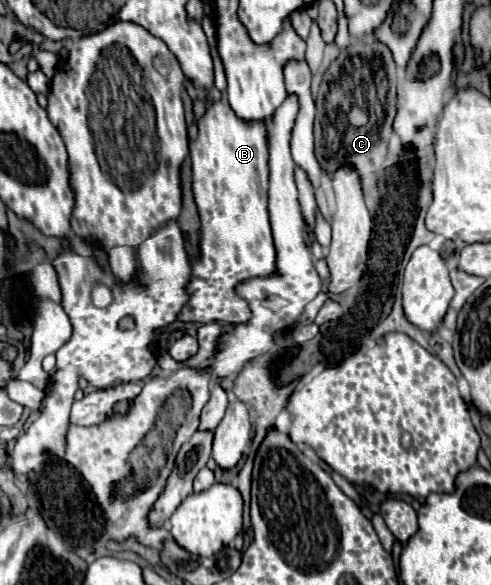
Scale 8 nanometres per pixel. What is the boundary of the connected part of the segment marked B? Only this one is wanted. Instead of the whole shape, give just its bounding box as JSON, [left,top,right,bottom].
[177,100,277,324]

